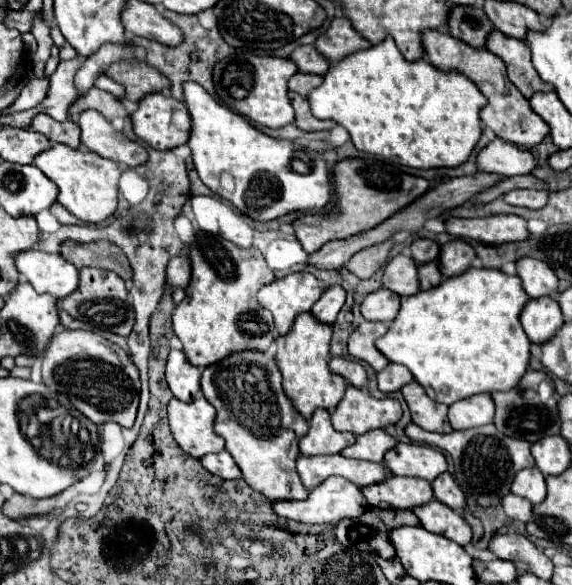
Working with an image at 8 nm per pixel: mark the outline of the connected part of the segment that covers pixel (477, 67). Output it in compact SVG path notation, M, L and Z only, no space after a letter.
M425 31L423 33L423 45L425 45L427 59L433 67L437 67L441 71L459 71L459 73L463 73L489 99L489 103L481 109L481 121L499 139L505 139L509 143L523 145L523 147L533 147L549 135L549 125L531 109L529 101L507 79L505 65L501 63L499 57L495 57L487 49L473 49L473 47L465 45L463 41L451 37L445 31Z

